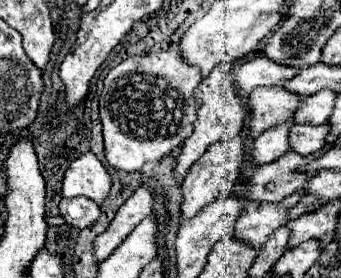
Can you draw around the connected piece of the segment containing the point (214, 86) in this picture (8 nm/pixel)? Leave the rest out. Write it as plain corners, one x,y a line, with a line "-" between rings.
219,63
207,79
201,81
199,89
197,89
197,97
199,97
199,109
197,109
197,121
195,121
195,131
193,135
183,143
183,151
181,155
177,157
177,169
175,169
175,175
177,175
177,183
183,181
187,169
205,153
205,149
209,145
213,145
215,141
219,139
231,139
231,137
237,137
243,129
243,123
245,123
245,115
247,115
247,109
245,109
245,103
243,99
239,97
239,93
235,91
235,81
233,81
233,63

